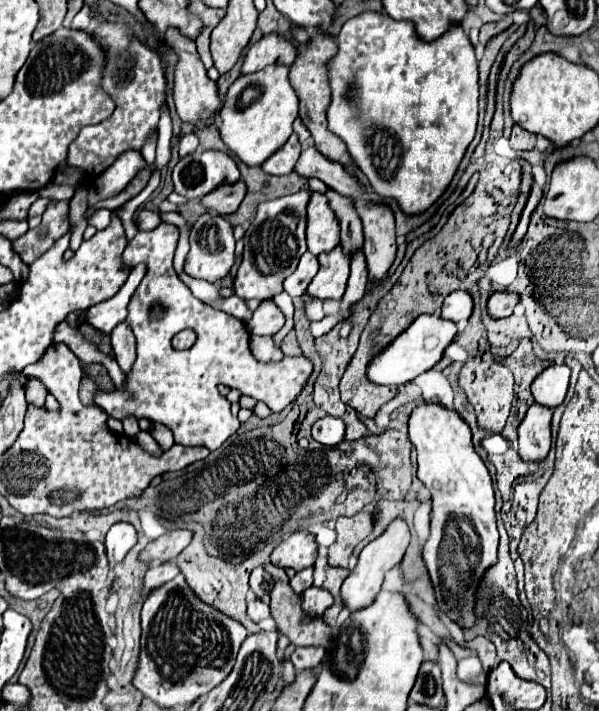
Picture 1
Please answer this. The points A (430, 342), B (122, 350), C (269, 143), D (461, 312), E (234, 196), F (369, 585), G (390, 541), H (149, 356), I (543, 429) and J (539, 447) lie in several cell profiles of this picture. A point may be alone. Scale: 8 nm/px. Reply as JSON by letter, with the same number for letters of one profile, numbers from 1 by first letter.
{"A":1,"B":2,"C":3,"D":4,"E":5,"F":6,"G":6,"H":7,"I":8,"J":8}

